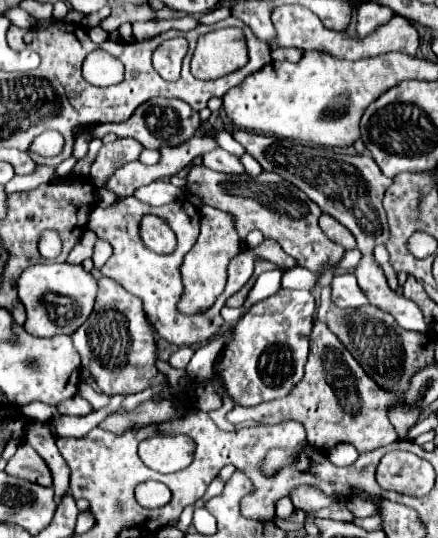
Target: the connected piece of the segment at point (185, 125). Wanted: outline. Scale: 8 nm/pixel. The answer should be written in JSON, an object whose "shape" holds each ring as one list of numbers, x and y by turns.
{"shape":[[150,99,150,101,142,103,128,121,93,125,89,131,99,139,108,133,114,133,118,137,132,137,138,143,142,143,142,147,146,147,146,149,160,149,162,145,180,145,182,141,188,141,190,137,194,137,200,129,202,129,202,119,200,119,198,111,190,109,190,105,186,105,184,101,180,101,180,99]]}

